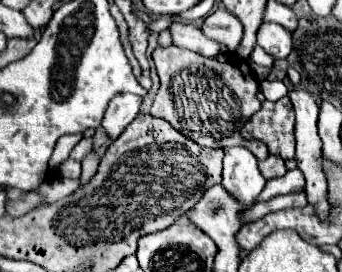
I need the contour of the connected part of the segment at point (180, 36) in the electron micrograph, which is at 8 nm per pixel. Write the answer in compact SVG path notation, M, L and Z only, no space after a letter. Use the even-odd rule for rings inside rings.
M172 22L168 26L168 32L172 34L172 44L176 44L180 48L194 50L194 52L204 54L208 58L214 58L220 52L226 52L224 46L220 46L218 42L212 42L210 38L206 38L202 34L202 30L194 24L190 24L190 22Z

